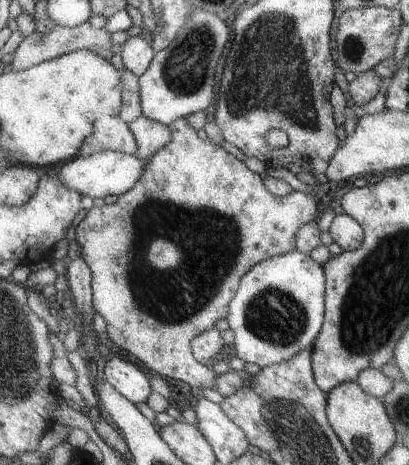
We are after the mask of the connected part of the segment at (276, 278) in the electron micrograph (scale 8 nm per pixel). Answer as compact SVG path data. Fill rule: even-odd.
M294 251L282 257L268 259L260 265L256 265L240 285L240 291L236 299L230 305L230 317L228 325L236 333L234 339L234 351L238 357L242 357L248 363L256 363L258 367L266 369L272 365L288 363L294 357L300 355L300 351L306 351L308 347L314 347L316 339L320 337L320 331L326 323L326 295L328 295L328 273L324 265L318 265L310 255L302 251Z

